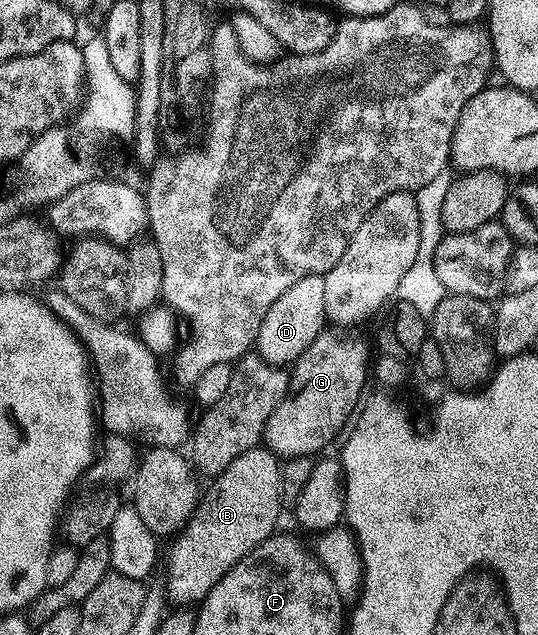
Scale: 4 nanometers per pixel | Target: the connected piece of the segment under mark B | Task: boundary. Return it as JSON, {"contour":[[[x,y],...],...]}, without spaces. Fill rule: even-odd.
{"contour":[[[259,445],[256,448],[249,449],[244,454],[237,456],[224,469],[224,471],[210,483],[210,487],[203,492],[203,495],[199,498],[199,503],[194,509],[193,515],[187,521],[185,527],[179,530],[179,533],[173,538],[174,543],[171,545],[168,551],[168,557],[164,559],[164,565],[166,561],[166,585],[164,584],[164,595],[167,602],[172,602],[176,607],[190,607],[194,604],[200,603],[203,598],[206,597],[208,591],[212,589],[220,581],[220,579],[227,573],[231,567],[235,566],[250,550],[254,550],[260,543],[267,540],[267,538],[273,536],[273,533],[277,530],[276,523],[280,515],[280,507],[282,507],[281,489],[279,487],[279,475],[281,473],[281,466],[279,458],[277,458],[269,449],[265,446]]]}

